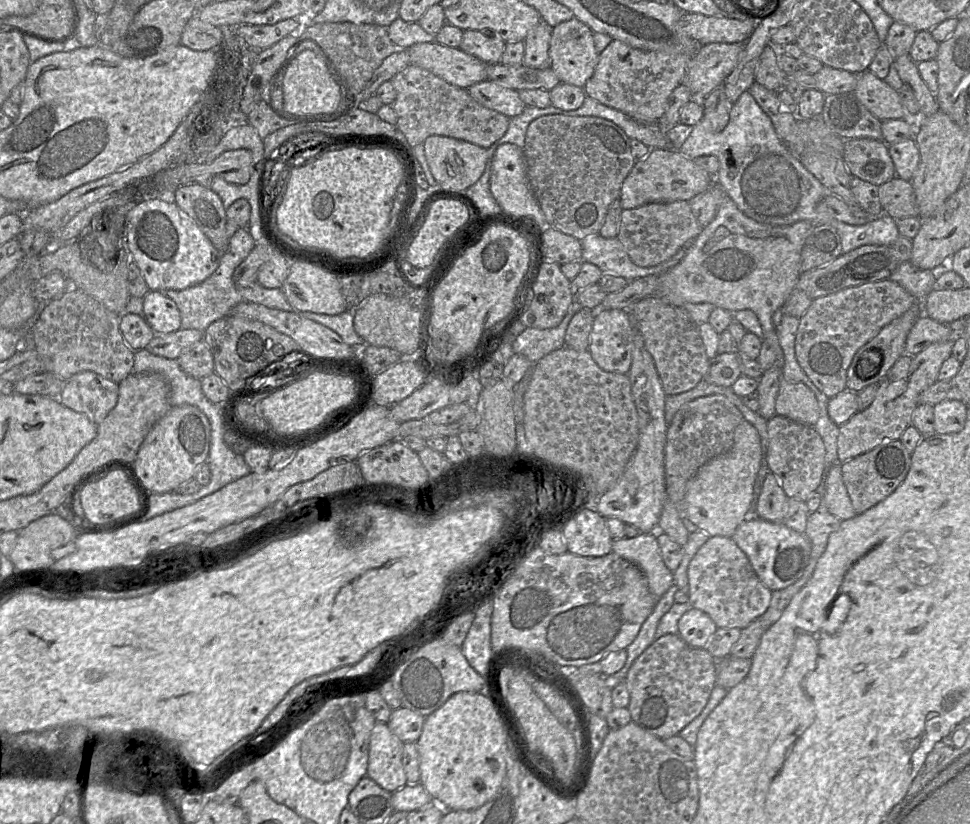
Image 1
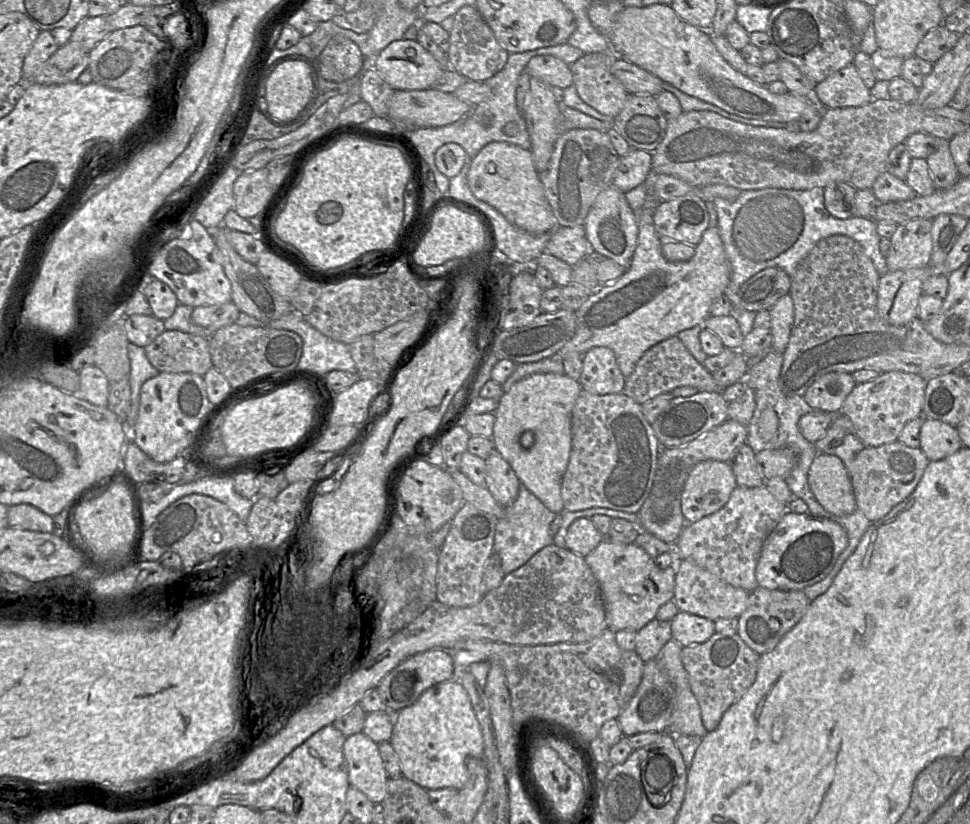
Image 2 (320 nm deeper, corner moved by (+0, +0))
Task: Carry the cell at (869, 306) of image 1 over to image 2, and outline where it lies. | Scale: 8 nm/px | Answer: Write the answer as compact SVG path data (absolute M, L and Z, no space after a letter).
M830 372L819 377L807 389L803 398L813 410L838 414L856 384L851 373Z

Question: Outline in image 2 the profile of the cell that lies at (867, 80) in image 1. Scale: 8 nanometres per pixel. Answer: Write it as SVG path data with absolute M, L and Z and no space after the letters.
M854 63L817 83L813 95L821 106L831 109L859 107L869 104L873 99Z

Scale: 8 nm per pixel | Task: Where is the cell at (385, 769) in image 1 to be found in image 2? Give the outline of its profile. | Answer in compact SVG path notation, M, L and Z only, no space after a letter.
M363 732L356 733L346 738L343 753L349 784L363 792L374 804L381 803L387 794L389 777L378 744Z

